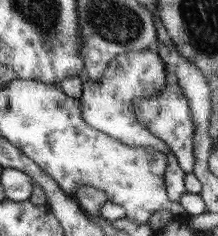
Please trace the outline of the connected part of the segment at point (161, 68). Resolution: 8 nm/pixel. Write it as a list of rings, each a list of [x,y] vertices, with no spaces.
[[[150,49],[142,51],[129,51],[123,53],[108,66],[107,70],[100,76],[100,79],[89,79],[82,82],[82,94],[80,106],[83,117],[89,126],[95,130],[104,131],[114,139],[120,140],[127,146],[148,146],[153,150],[159,150],[165,155],[167,169],[164,172],[164,181],[166,182],[168,197],[173,202],[184,196],[185,186],[183,186],[184,169],[180,163],[175,160],[176,156],[171,152],[170,146],[164,139],[157,138],[140,119],[136,117],[136,100],[139,98],[151,98],[159,94],[169,83],[170,74],[164,60],[158,53]]]

